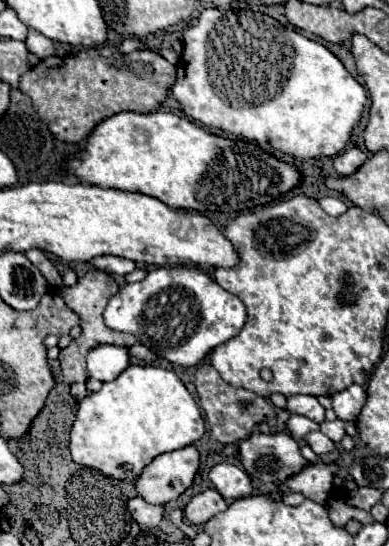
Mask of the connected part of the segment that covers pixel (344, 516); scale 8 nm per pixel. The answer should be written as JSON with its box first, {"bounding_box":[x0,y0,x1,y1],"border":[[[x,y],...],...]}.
{"bounding_box":[325,498,373,526],"border":[[[331,498],[327,504],[325,504],[327,512],[329,512],[329,518],[335,526],[345,526],[351,518],[359,520],[361,524],[367,524],[367,522],[373,522],[373,516],[369,512],[363,512],[359,508],[351,508],[345,504],[343,498]]]}

